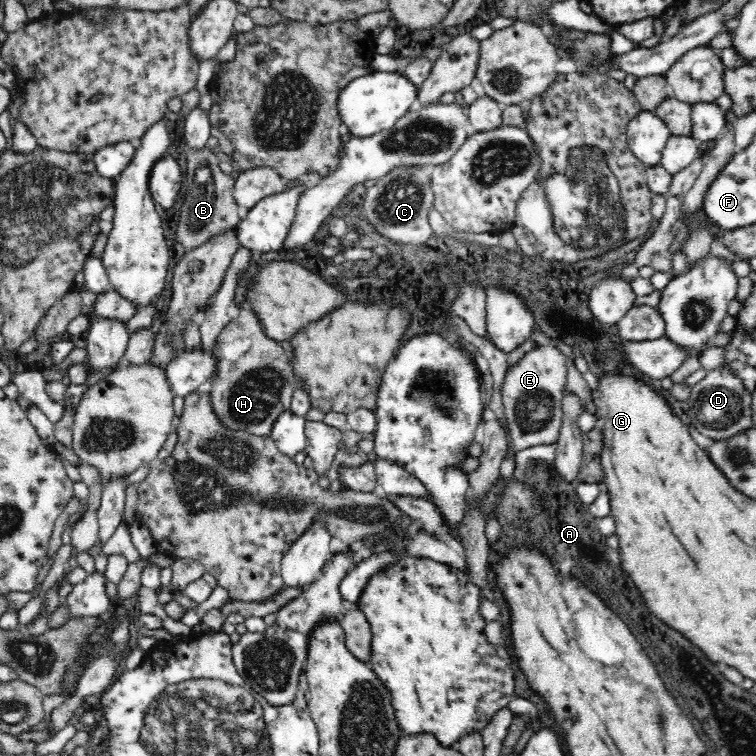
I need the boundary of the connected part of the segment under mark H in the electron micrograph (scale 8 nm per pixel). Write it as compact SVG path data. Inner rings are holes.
M242 307L238 318L228 322L211 348L215 372L208 389L210 404L218 422L228 430L245 430L254 436L271 436L274 422L289 410L296 377L277 341L268 338L256 315Z

